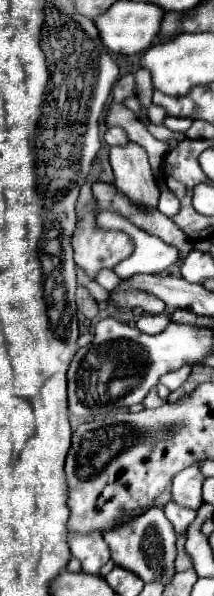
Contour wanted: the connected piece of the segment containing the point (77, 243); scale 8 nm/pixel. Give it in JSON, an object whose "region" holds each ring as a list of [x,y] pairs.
{"region":[[[92,201],[72,237],[74,261],[92,279],[100,269],[112,269],[118,261],[132,253],[132,239],[128,235],[120,231],[96,229],[94,217],[96,213]]]}

